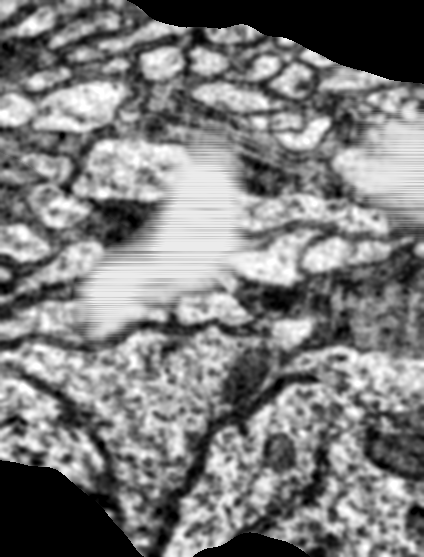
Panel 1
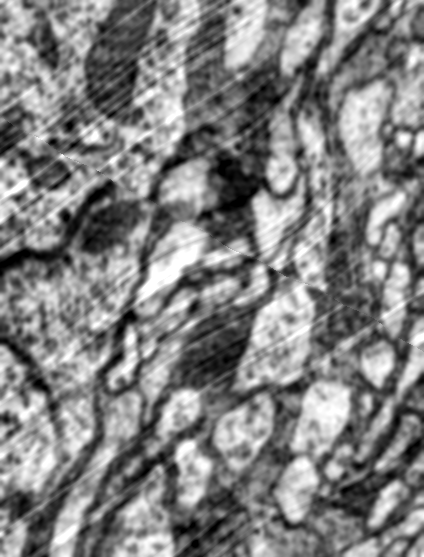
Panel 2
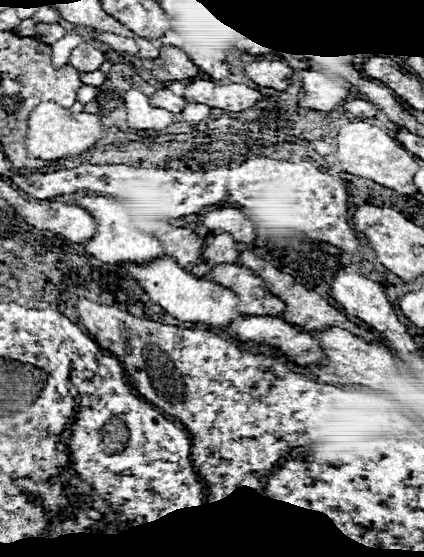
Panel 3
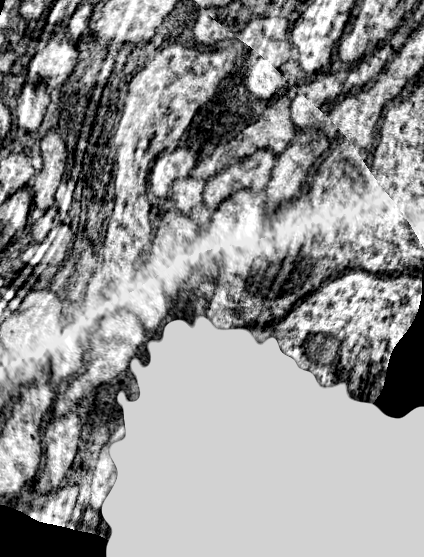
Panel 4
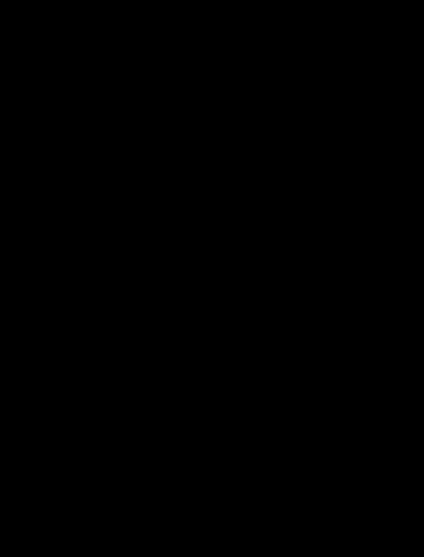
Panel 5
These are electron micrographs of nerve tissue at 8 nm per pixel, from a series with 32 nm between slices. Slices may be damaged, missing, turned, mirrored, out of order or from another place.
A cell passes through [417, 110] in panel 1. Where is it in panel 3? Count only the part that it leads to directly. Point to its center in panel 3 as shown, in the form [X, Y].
[61, 51]

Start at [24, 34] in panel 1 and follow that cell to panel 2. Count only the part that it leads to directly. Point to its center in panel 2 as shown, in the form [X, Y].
[388, 498]

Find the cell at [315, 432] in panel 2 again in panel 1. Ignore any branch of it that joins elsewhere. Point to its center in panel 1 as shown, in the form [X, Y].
[91, 105]

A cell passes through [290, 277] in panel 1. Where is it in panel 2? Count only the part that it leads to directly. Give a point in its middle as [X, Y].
[271, 217]

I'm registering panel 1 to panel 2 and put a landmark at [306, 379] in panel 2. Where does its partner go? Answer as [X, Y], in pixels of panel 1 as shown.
[104, 133]

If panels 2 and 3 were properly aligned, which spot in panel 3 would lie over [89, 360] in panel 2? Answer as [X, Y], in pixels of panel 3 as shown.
[286, 383]

